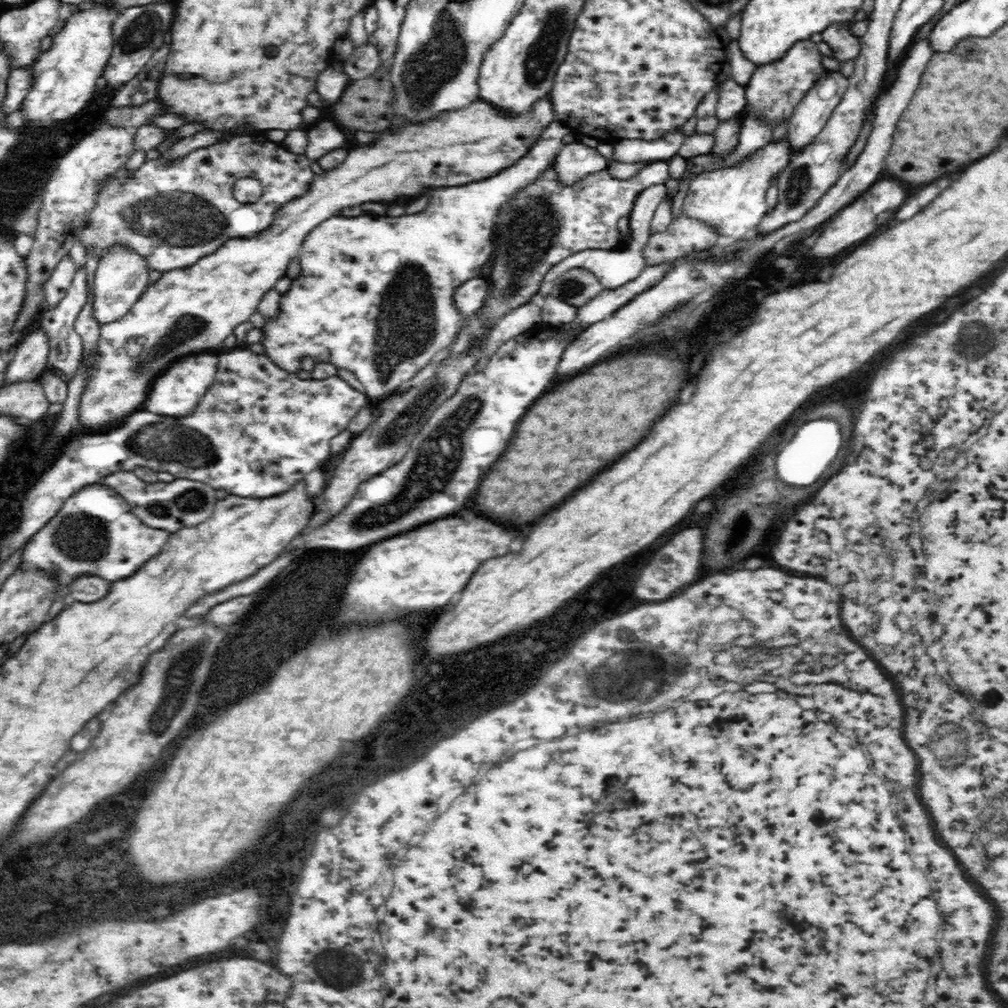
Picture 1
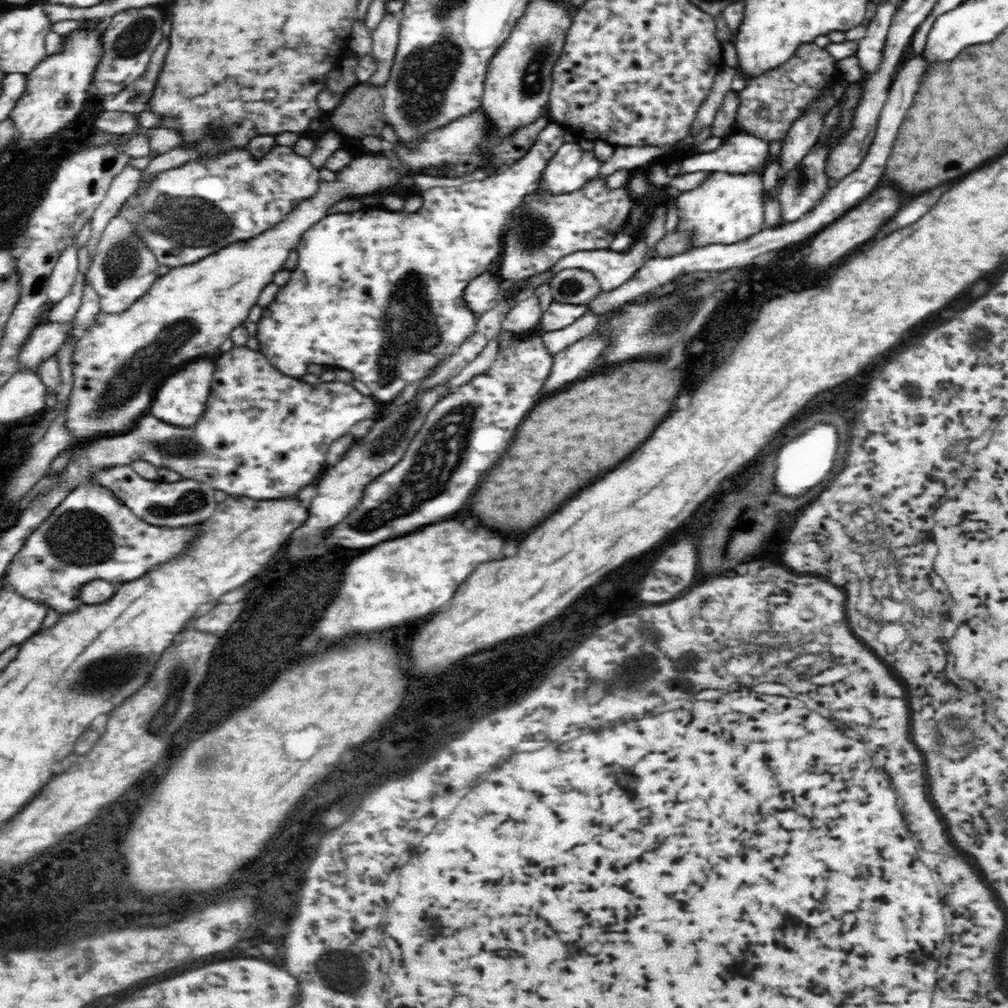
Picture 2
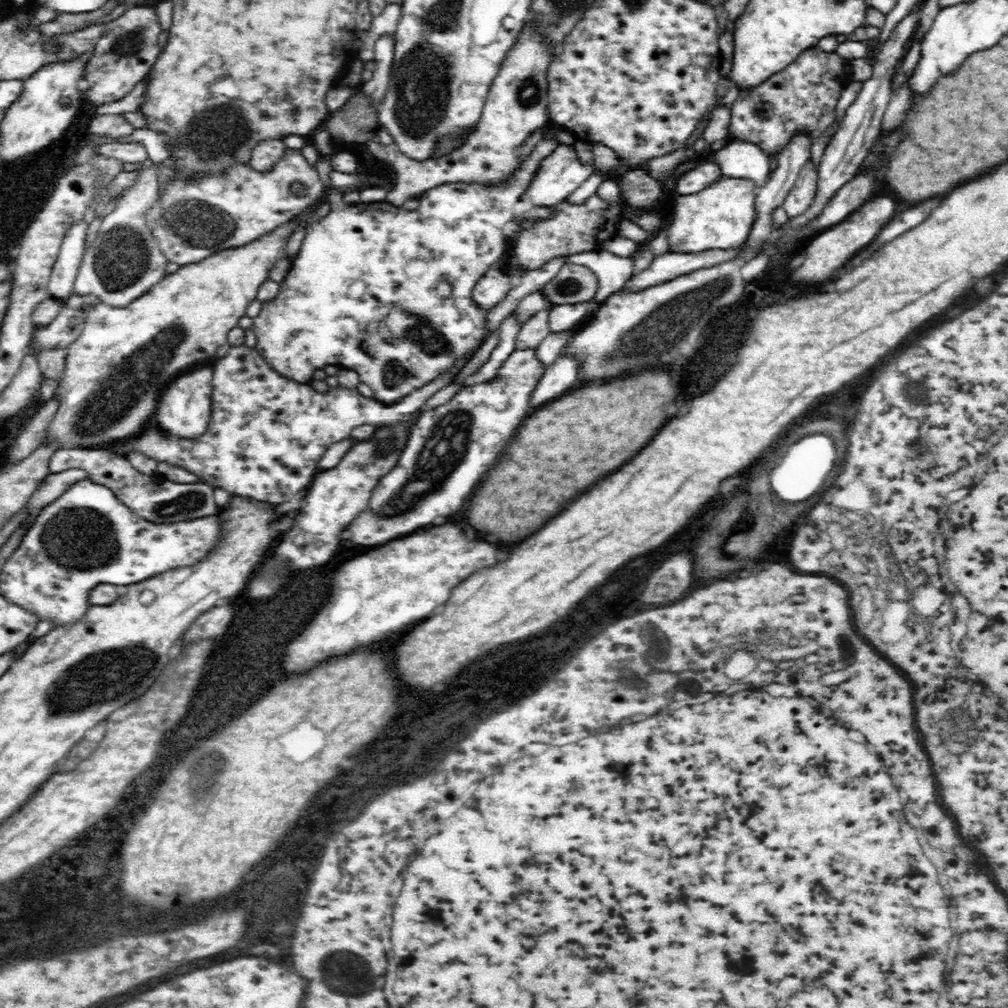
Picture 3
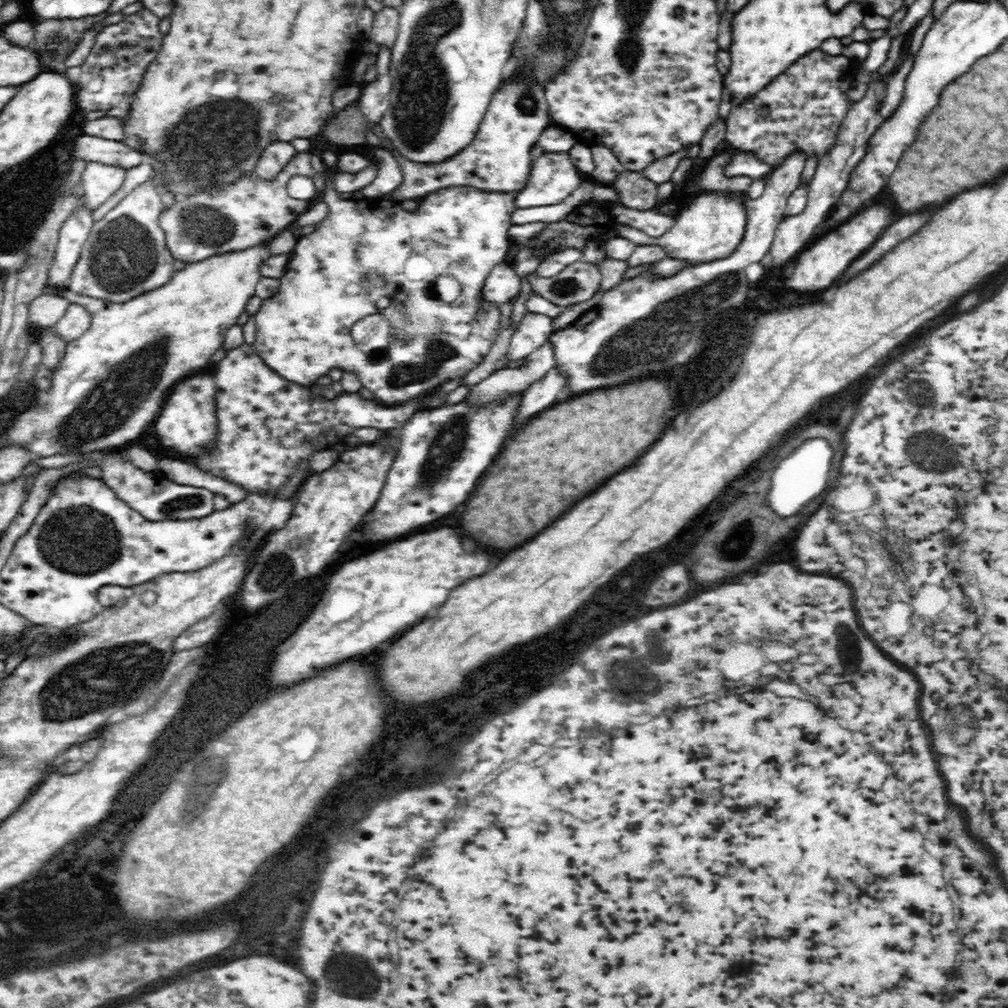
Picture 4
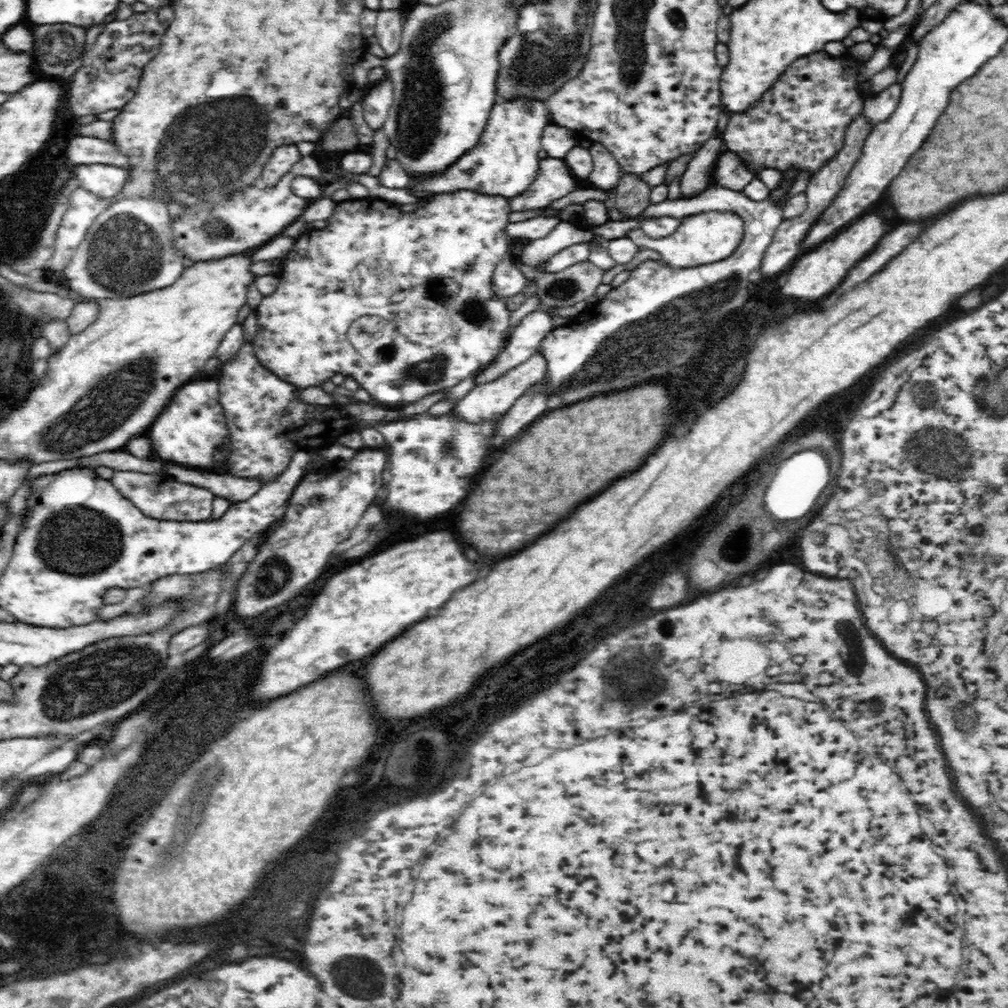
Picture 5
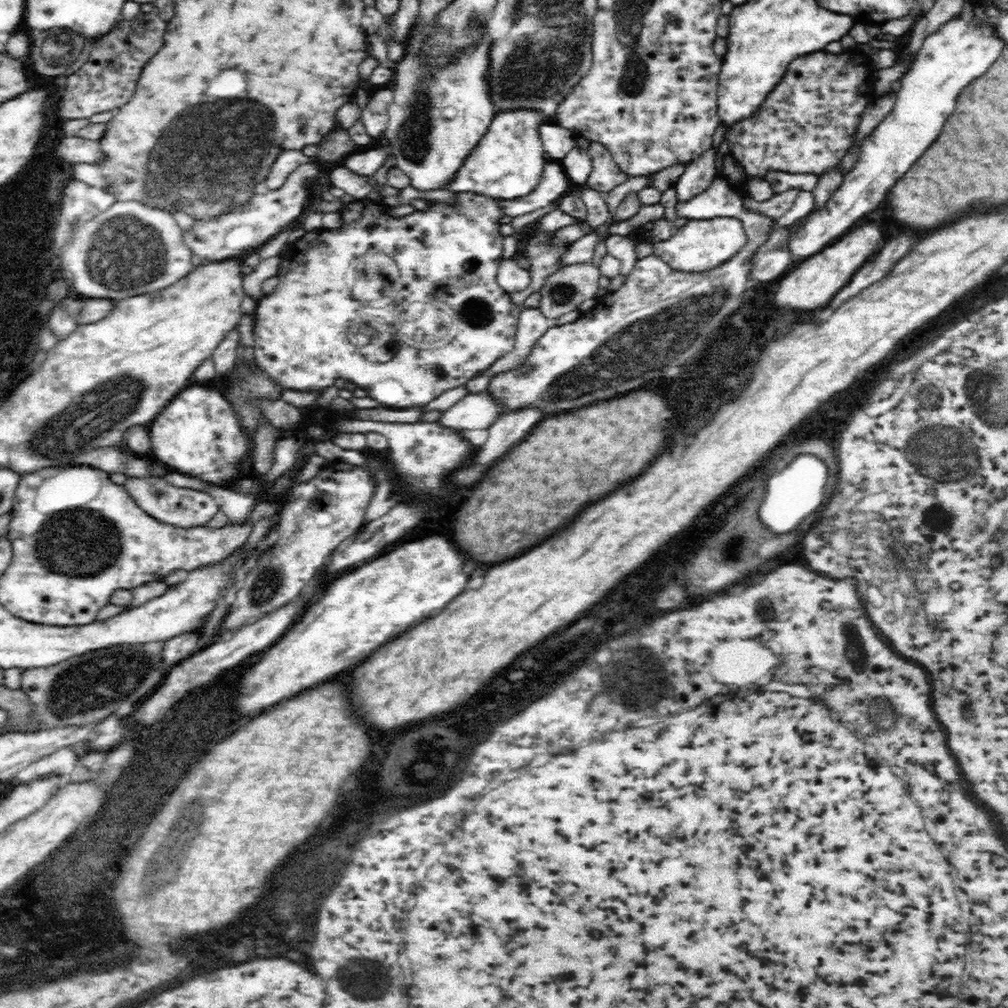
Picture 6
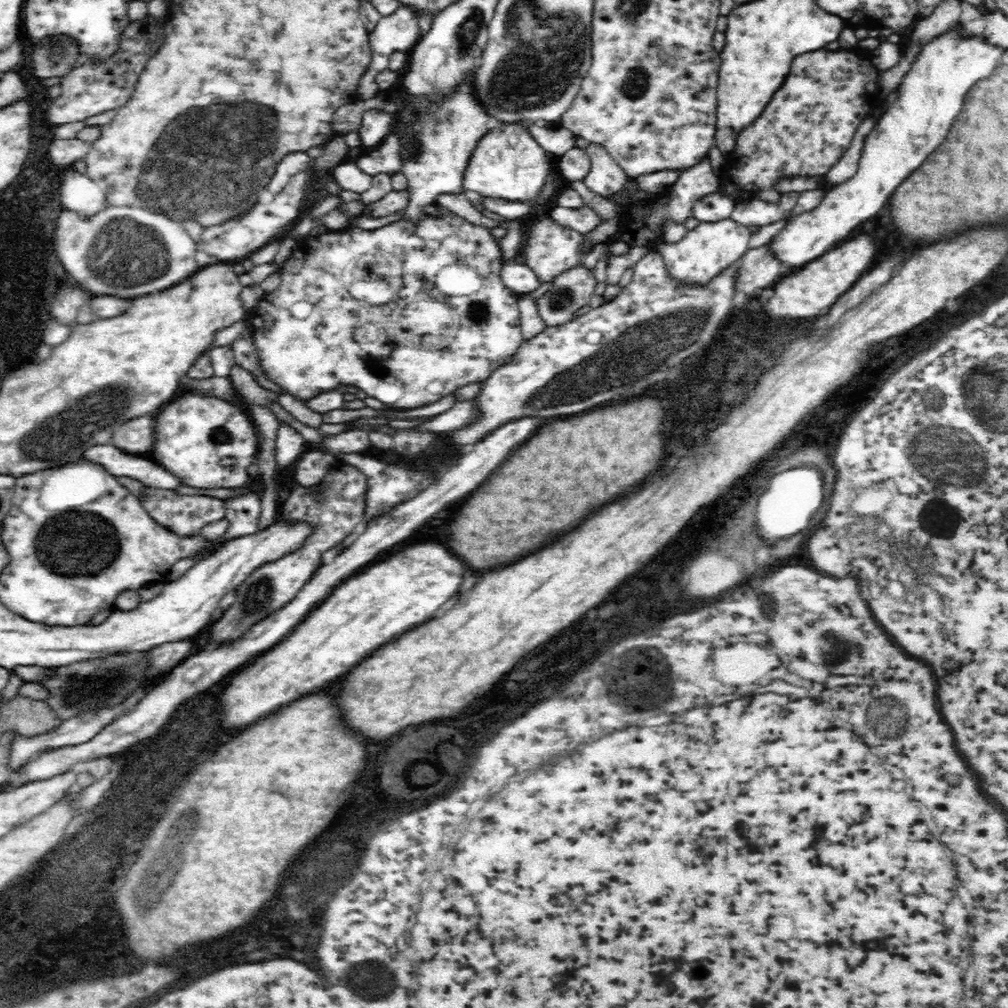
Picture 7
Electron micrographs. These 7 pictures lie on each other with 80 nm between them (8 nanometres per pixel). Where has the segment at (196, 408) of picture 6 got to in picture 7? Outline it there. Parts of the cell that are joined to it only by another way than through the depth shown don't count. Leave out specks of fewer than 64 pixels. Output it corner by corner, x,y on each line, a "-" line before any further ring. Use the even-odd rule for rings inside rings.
186,392
176,396
174,399
170,400
168,404
164,405
154,417
154,424
154,442
149,456
154,456
157,464
164,466
168,472
172,472
174,476
178,476
178,478
182,479
181,484
184,484
184,486
191,486
192,488
240,488
241,486
244,487
244,484
250,482
248,466
254,464
254,458
256,458
256,452
258,452
258,437
256,437
256,431
254,431
254,423
250,422
250,420
244,416
244,411
240,411
239,407
217,396
204,396
203,394

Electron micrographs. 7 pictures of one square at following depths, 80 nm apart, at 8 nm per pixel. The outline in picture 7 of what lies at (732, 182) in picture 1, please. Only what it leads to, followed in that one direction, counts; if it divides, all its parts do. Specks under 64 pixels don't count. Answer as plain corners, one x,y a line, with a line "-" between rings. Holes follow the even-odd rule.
726,218
718,222
697,222
694,228
688,228
686,234
679,242
658,243
655,252
662,255
663,261
671,276
683,280
683,282
697,282
706,284
716,274
724,271
727,267
733,266
744,252
748,251
750,240
750,229
744,225

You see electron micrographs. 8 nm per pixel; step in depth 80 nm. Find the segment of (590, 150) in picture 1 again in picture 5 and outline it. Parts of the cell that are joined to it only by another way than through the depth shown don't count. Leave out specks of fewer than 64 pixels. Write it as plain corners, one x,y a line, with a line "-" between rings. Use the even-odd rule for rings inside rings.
542,158
536,179
524,193
509,199
511,212
546,208
576,190
578,179
564,158

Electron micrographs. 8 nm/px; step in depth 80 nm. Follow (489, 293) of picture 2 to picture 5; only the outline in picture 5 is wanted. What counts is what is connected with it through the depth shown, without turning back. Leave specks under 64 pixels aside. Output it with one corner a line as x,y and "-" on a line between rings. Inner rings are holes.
507,257
498,263
492,274
492,290
494,295
503,299
514,296
527,285
524,273
520,271
514,259

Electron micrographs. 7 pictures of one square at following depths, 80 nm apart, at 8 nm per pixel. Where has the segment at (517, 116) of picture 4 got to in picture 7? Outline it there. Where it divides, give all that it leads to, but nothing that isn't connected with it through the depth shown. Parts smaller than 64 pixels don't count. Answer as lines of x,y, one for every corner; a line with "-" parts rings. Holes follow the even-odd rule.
528,121
500,122
479,141
470,156
469,166
462,178
462,190
478,192
482,197
503,201
527,202
534,200
545,186
554,161
546,157
546,151
529,131

